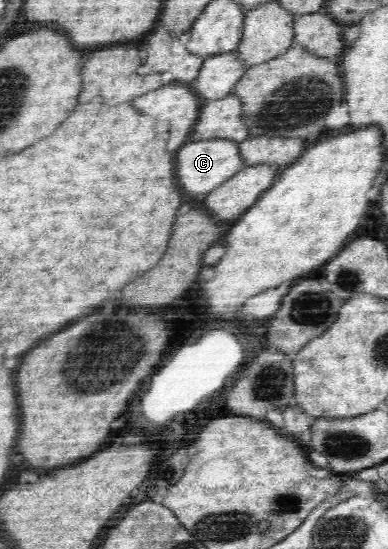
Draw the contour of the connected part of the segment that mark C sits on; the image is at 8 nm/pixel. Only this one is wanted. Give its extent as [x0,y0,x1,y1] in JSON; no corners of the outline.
[178,139,246,197]

